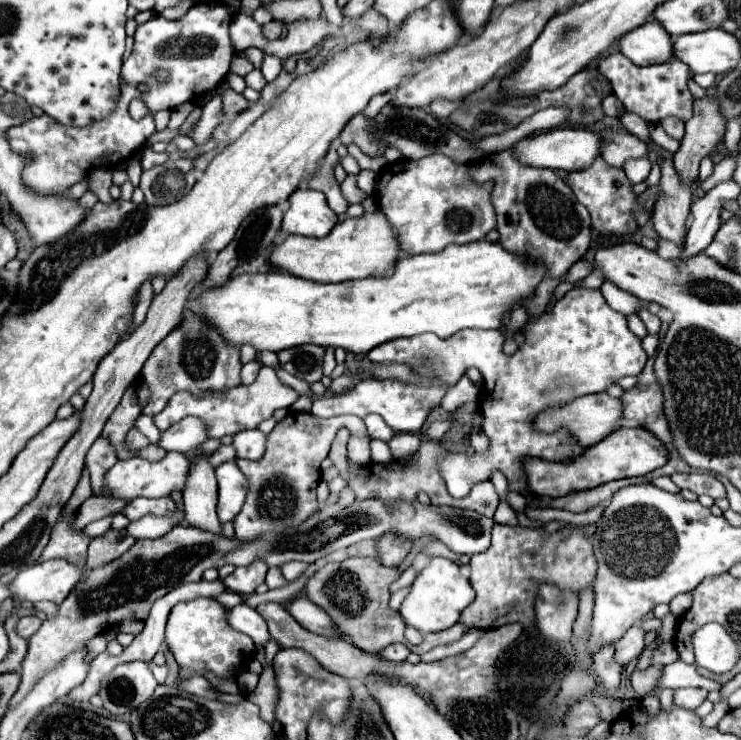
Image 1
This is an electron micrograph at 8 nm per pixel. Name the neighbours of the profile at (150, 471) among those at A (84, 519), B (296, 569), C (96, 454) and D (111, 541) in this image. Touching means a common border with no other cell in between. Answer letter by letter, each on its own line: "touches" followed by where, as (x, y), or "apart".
A: touches (116, 498)
B: apart
C: touches (105, 474)
D: apart

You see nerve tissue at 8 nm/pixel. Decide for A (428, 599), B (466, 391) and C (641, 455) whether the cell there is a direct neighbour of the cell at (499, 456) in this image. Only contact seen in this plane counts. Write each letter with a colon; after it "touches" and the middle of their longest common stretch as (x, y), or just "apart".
A: apart
B: touches (458, 379)
C: touches (547, 461)

